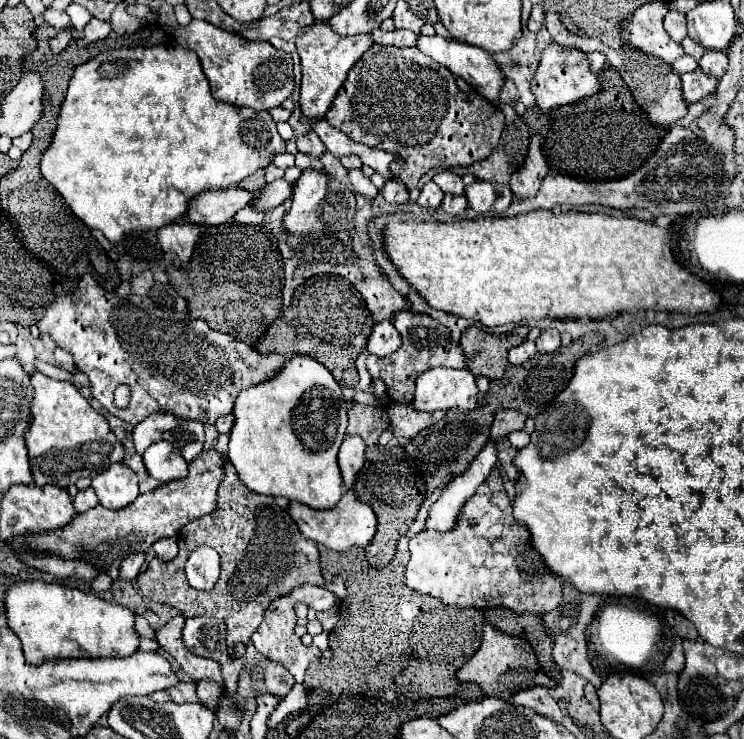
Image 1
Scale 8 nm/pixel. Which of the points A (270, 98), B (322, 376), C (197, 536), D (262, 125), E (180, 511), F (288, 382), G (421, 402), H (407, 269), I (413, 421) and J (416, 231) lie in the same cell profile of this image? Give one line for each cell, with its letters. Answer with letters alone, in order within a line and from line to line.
A
B F
C
D
E
G
H J
I

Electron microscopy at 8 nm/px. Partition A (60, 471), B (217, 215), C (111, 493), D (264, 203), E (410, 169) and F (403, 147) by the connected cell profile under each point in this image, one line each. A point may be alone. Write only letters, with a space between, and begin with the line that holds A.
A
B
C
D
E F

